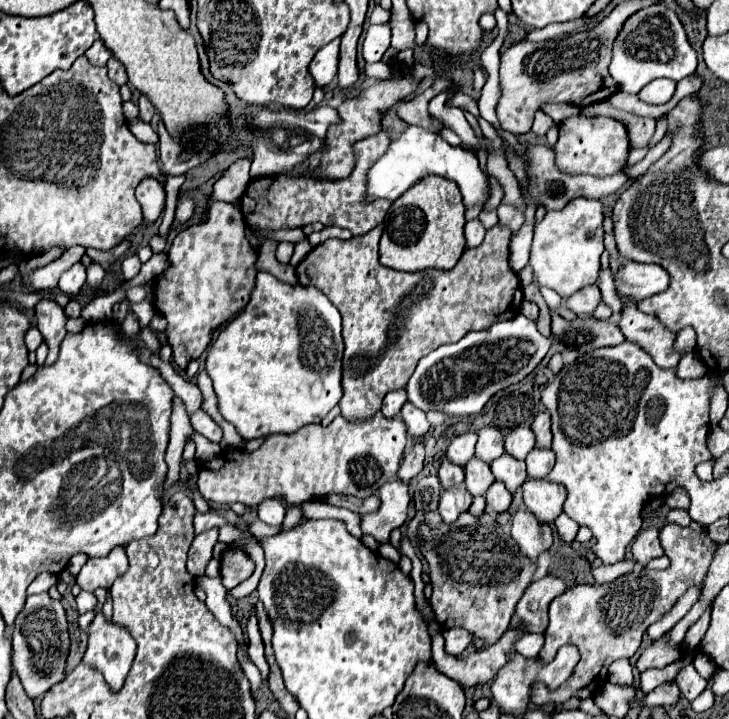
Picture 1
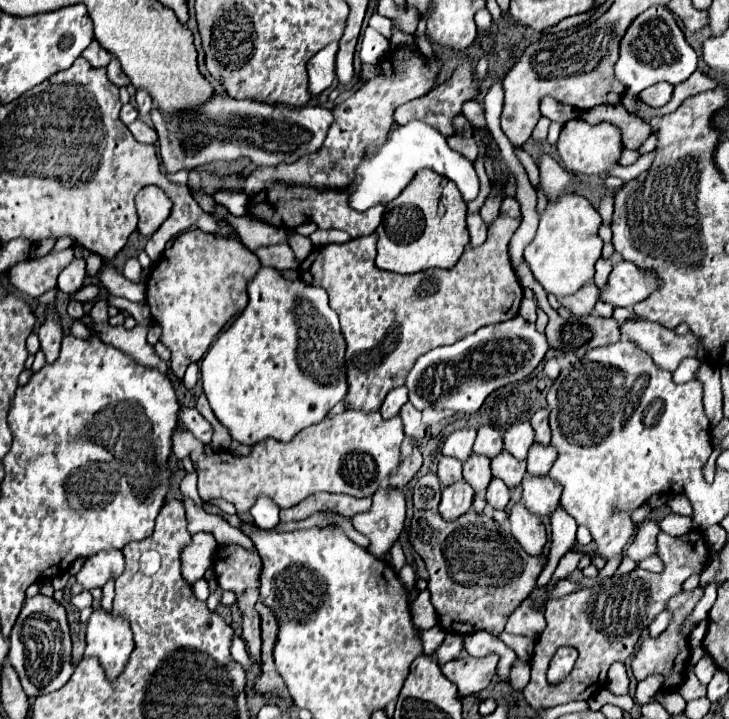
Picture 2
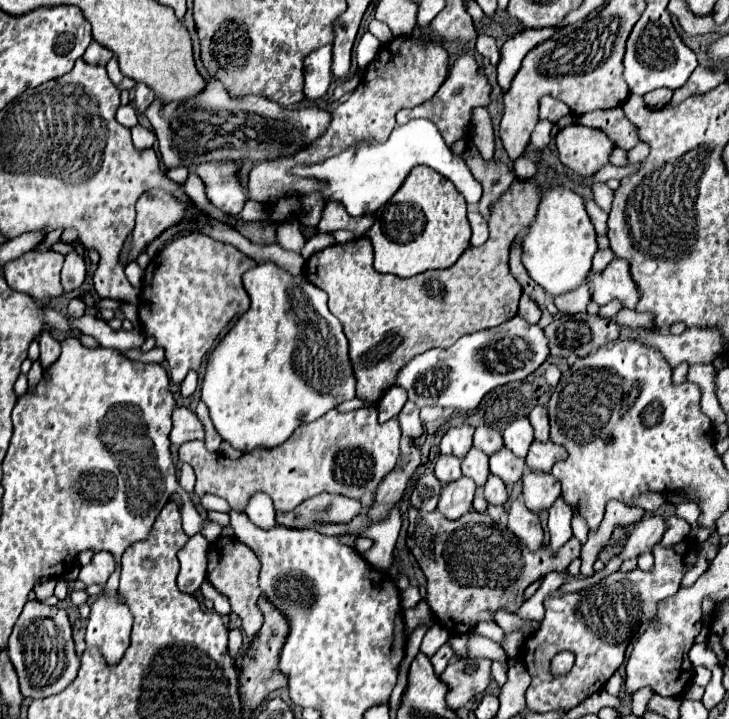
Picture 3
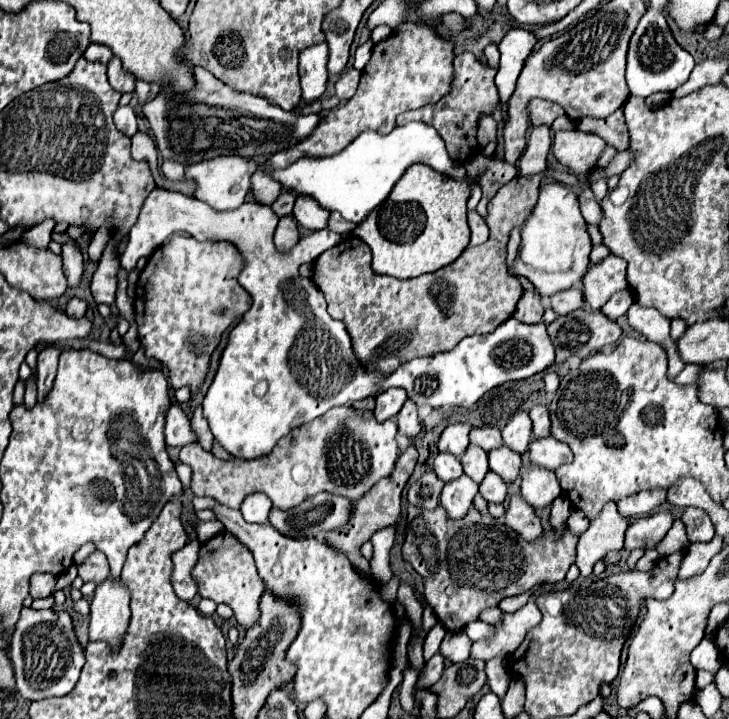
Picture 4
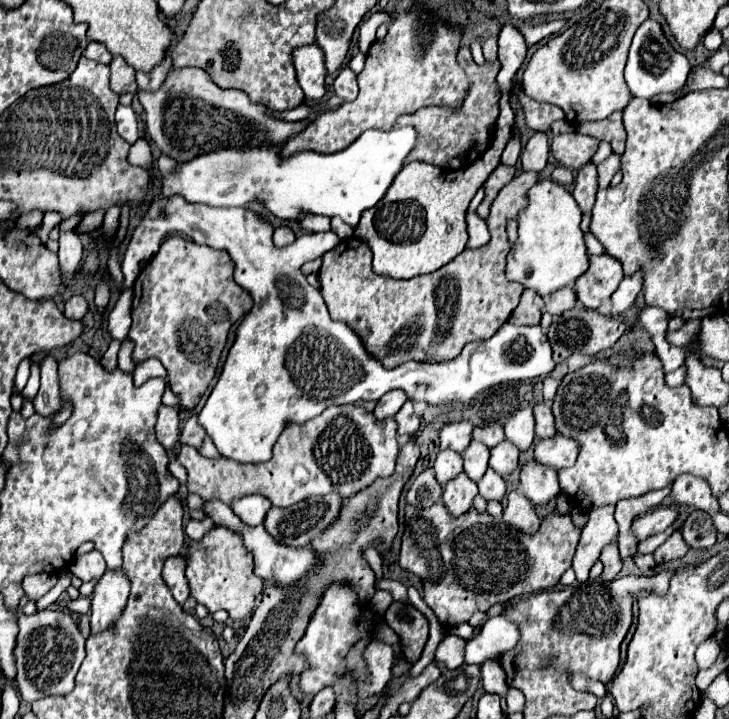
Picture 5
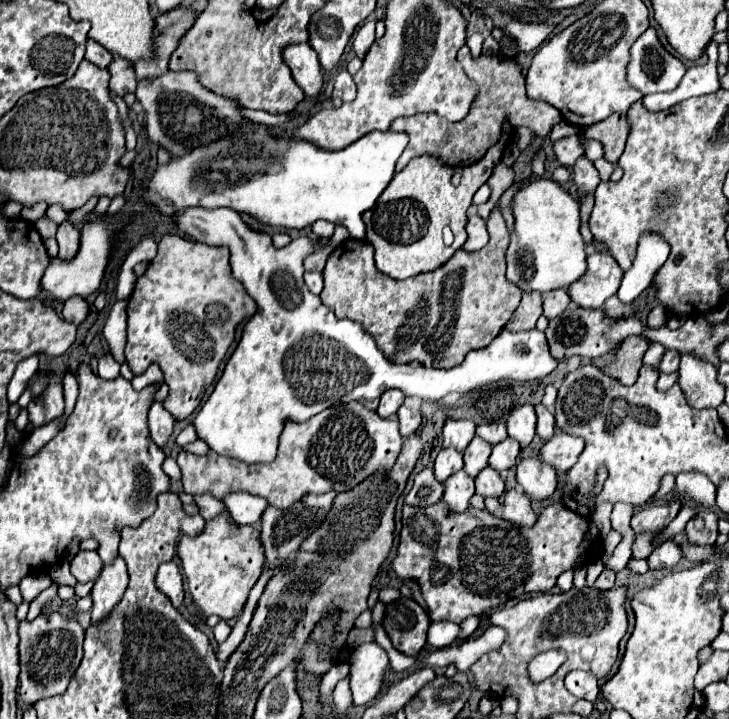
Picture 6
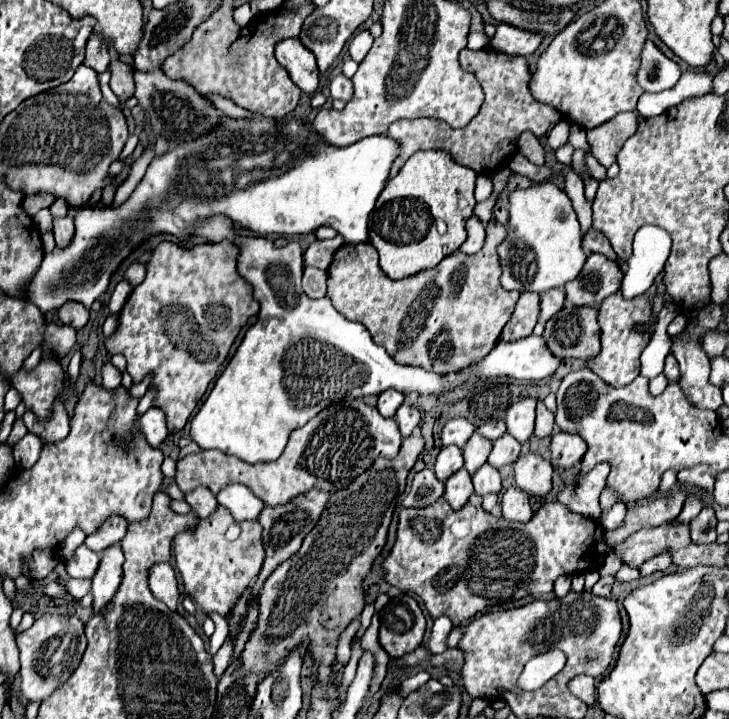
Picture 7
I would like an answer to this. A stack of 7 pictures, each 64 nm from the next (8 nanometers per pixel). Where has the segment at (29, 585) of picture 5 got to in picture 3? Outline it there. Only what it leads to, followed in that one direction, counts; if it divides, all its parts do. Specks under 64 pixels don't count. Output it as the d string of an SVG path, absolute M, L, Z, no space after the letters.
M42 578L34 584L34 592L40 600L46 600L54 594L54 586L56 586L56 580L54 578Z

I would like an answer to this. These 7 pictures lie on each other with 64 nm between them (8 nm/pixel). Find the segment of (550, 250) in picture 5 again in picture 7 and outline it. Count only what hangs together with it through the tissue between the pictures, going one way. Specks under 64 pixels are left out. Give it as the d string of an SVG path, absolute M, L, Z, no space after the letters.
M544 180L526 190L514 190L510 194L508 212L508 238L498 248L504 270L502 286L506 290L546 292L568 284L580 274L586 262L586 254L582 250L582 232L572 202L560 186L556 186L552 180Z

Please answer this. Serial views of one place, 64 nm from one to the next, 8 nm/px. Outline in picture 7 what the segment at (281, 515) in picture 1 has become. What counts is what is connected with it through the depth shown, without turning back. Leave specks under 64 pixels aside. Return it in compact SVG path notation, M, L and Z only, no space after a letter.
M230 484L224 490L218 492L218 504L226 506L236 522L246 522L246 520L256 520L258 514L264 508L264 502L256 498L248 488L242 484Z

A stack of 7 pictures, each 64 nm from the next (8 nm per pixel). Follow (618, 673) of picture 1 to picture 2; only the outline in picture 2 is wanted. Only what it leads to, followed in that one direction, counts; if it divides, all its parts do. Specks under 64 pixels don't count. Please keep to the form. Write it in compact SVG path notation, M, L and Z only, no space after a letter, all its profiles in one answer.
M614 662L608 670L608 690L612 694L628 694L628 686L630 686L630 678L626 672L626 666L622 662Z

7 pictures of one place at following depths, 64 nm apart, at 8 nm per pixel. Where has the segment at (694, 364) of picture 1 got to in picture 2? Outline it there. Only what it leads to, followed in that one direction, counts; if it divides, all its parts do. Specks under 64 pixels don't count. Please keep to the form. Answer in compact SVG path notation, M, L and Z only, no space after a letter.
M689 357L684 359L680 363L680 366L676 368L676 372L674 372L674 380L676 380L676 384L681 384L694 379L695 374L701 365L702 362L696 358Z

